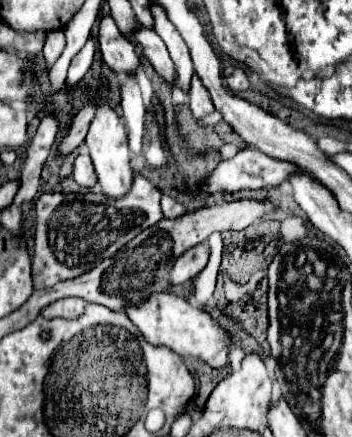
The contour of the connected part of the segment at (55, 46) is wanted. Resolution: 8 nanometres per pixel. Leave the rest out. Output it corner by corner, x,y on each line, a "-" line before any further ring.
51,31
47,35
45,47
43,47
43,57
47,61
47,69
51,69
51,65
59,59
63,47
65,47
65,35
63,35
63,31

